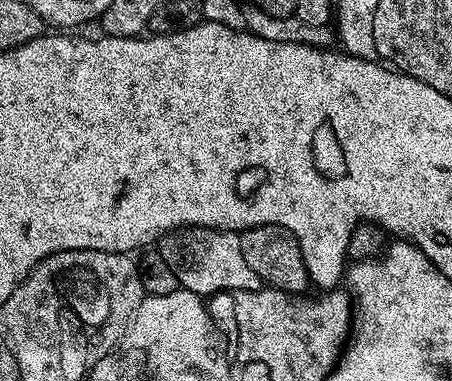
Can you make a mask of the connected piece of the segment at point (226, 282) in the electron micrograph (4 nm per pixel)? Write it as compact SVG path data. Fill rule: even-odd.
M185 227L183 229L173 229L170 233L165 233L158 242L158 252L162 259L166 259L166 264L170 266L170 271L178 279L180 288L188 289L191 293L209 295L208 293L234 294L240 289L259 289L262 282L258 275L254 275L246 259L242 256L242 243L240 233L226 229L198 229L195 227Z

